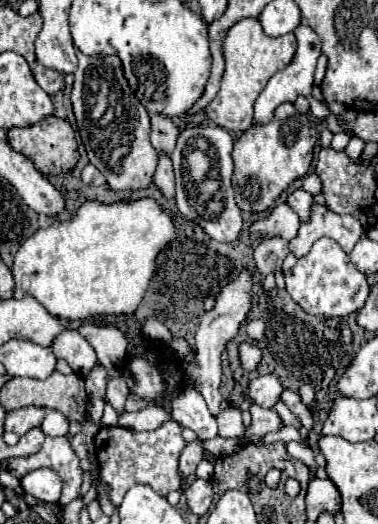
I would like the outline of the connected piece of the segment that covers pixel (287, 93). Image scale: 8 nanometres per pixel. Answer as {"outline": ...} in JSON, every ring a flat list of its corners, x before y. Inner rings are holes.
{"outline":[[299,25,293,33,295,33,295,37,297,37,295,57,291,59,291,63,289,63,285,69,277,71,277,73,269,79,267,87,265,87,263,93,257,97,257,101,255,101,255,119,253,119,255,123,267,123,267,121,273,117,273,111,275,111,277,105,281,105,283,101,293,103,299,95,305,95,305,97,308,98,310,102,310,113,313,116,323,120,332,114,327,106,315,100,311,95,313,73,315,73,317,59,319,59,319,55,321,55,321,39,319,39,317,33,315,33,311,27,307,27,307,25]]}

